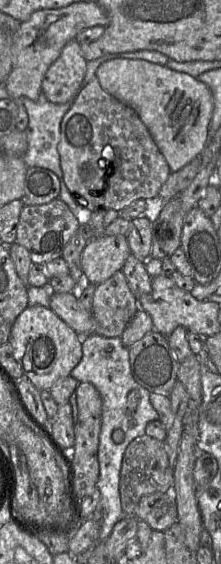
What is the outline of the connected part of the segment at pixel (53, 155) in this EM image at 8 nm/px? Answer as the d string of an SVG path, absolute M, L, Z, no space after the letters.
M40 91L40 96L37 100L33 101L28 98L22 98L21 100L16 100L16 101L21 101L28 114L28 127L26 129L27 131L27 137L28 137L28 148L27 151L23 154L21 157L25 165L30 168L30 167L42 167L45 169L48 169L52 171L59 179L60 183L60 193L58 198L62 200L64 203L67 204L71 212L76 216L86 216L87 212L83 209L83 207L79 206L75 199L73 198L72 194L70 193L69 189L67 188L65 182L64 182L64 177L63 177L63 172L60 164L60 155L58 152L58 144L60 141L60 125L62 122L62 119L64 115L67 113L67 111L70 109L72 102L67 102L67 103L62 103L62 104L56 104L49 102L43 95L42 92Z

